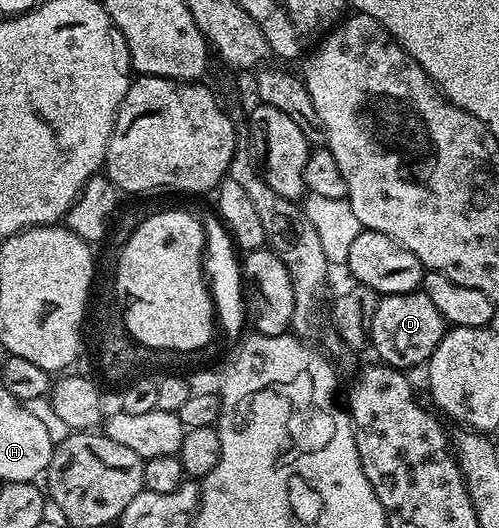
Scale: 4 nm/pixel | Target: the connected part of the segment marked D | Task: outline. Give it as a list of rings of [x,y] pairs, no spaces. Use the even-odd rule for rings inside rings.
[[[423,290],[407,294],[391,294],[381,296],[375,306],[375,314],[371,318],[371,326],[367,337],[377,351],[376,359],[390,368],[410,370],[428,365],[431,354],[435,354],[435,346],[445,337],[447,325],[443,314],[427,298]]]

